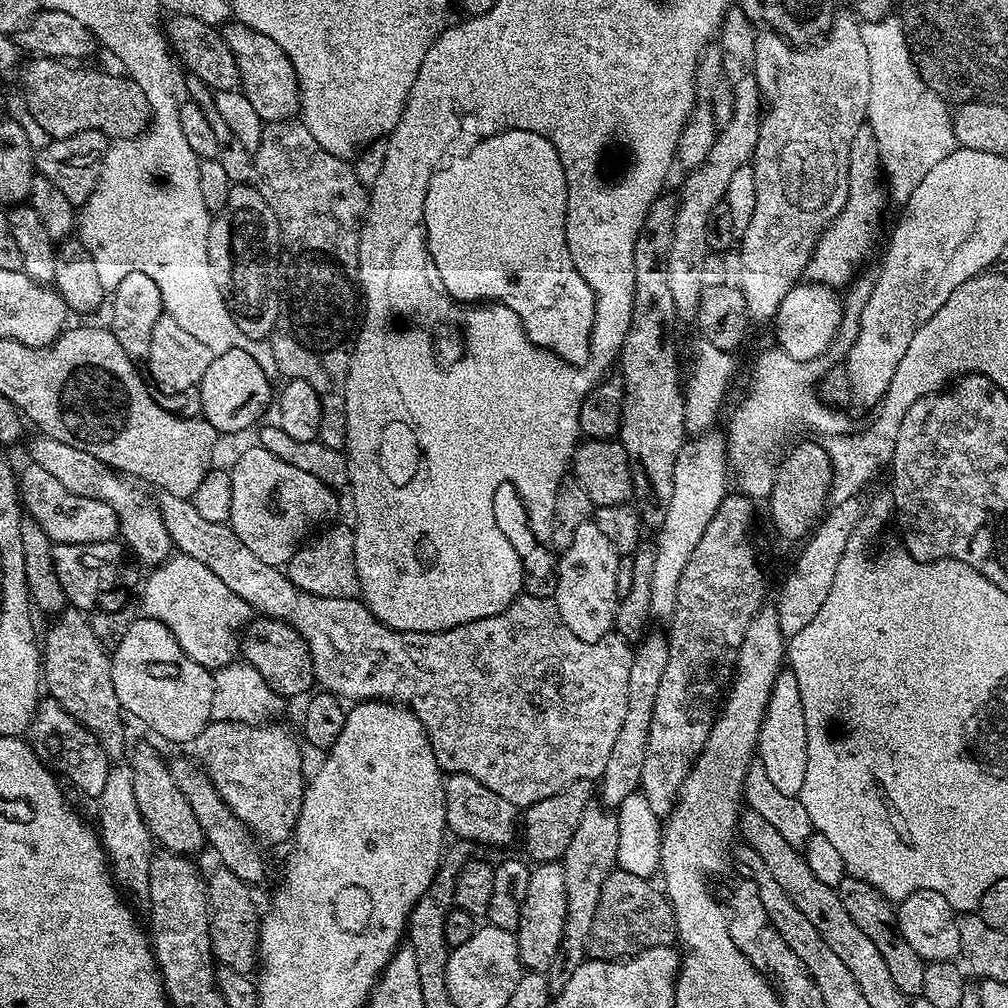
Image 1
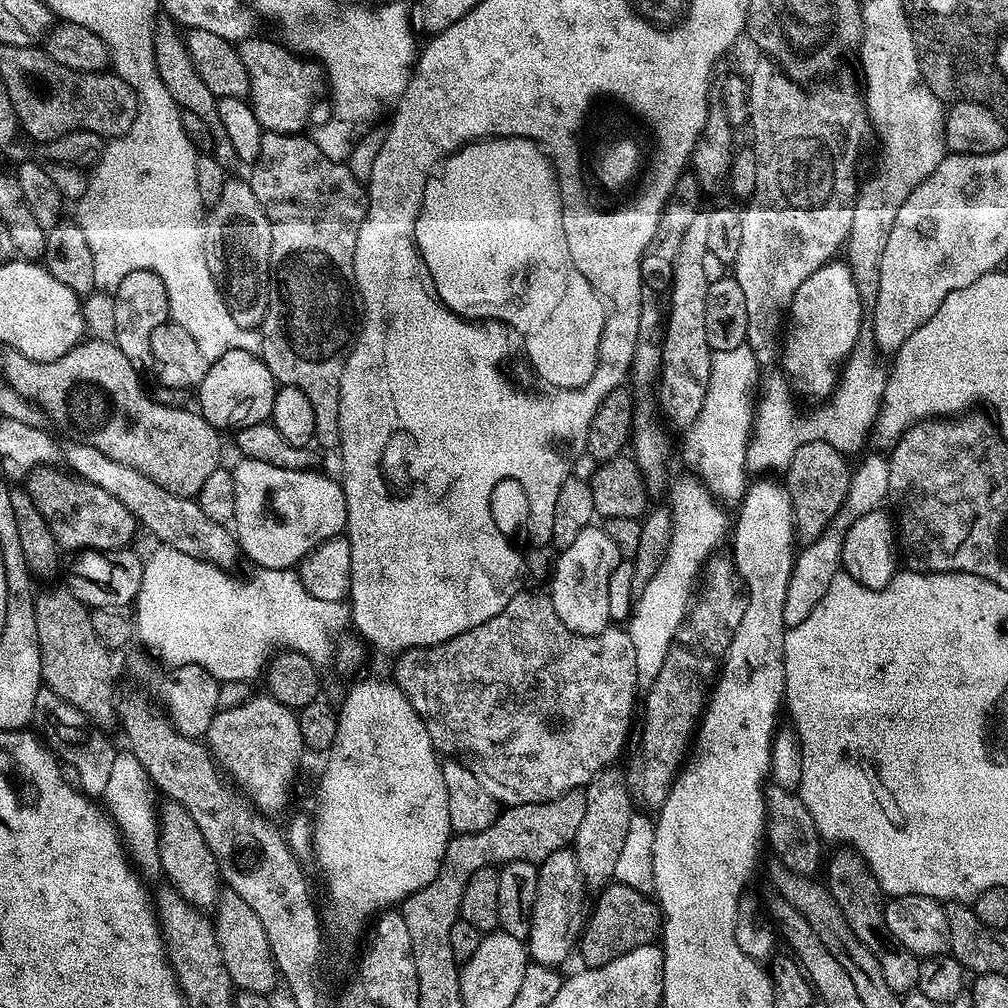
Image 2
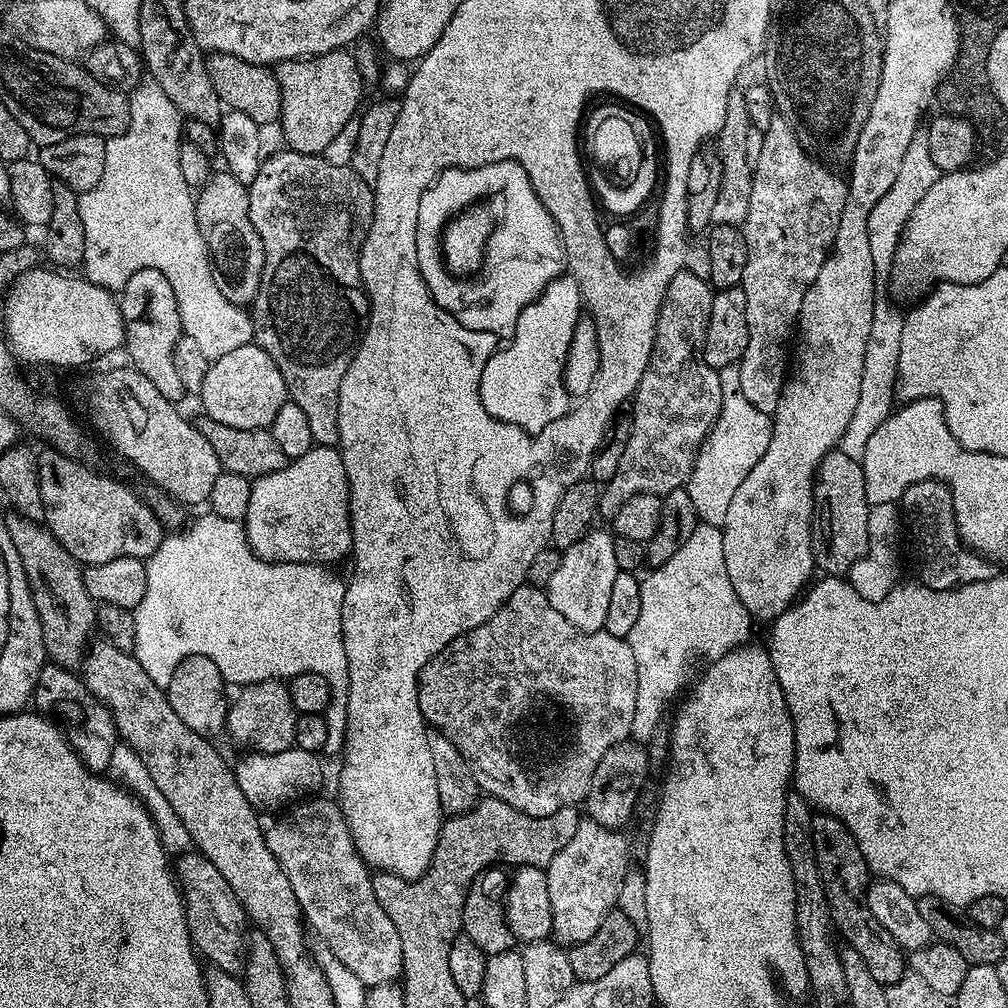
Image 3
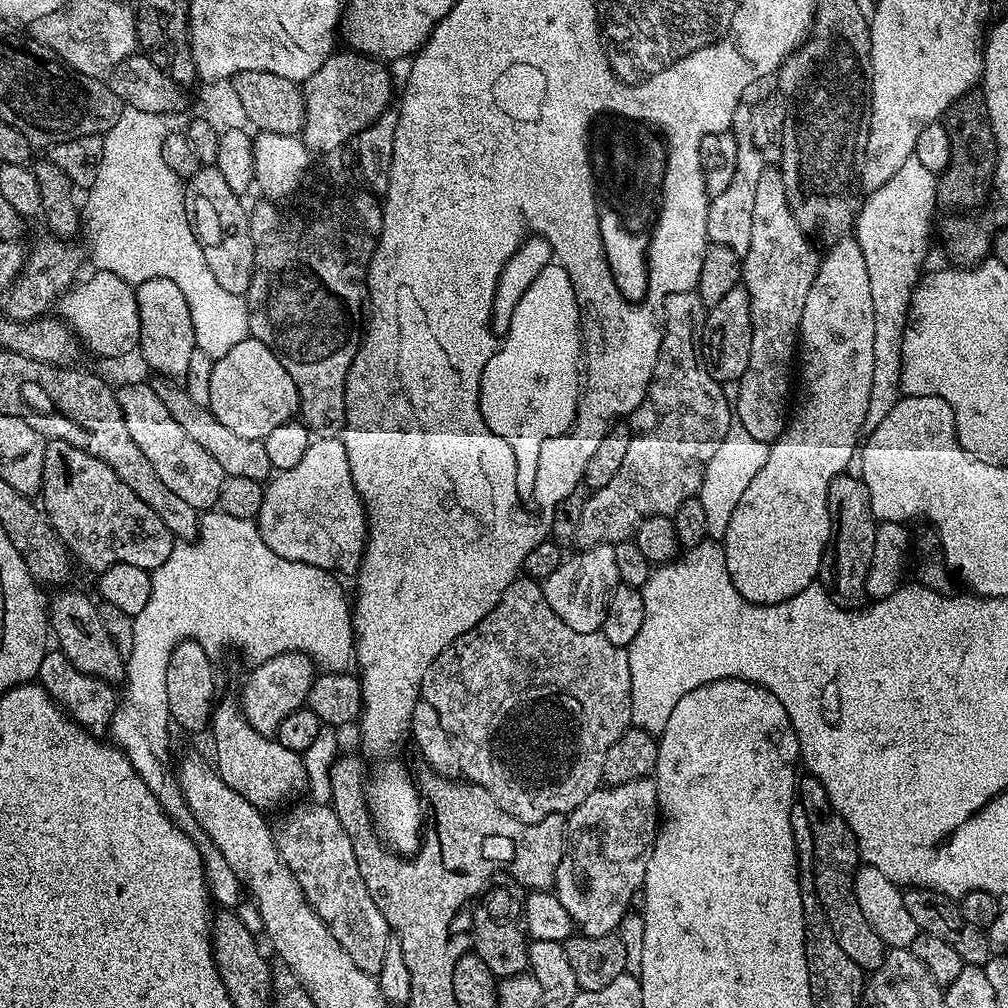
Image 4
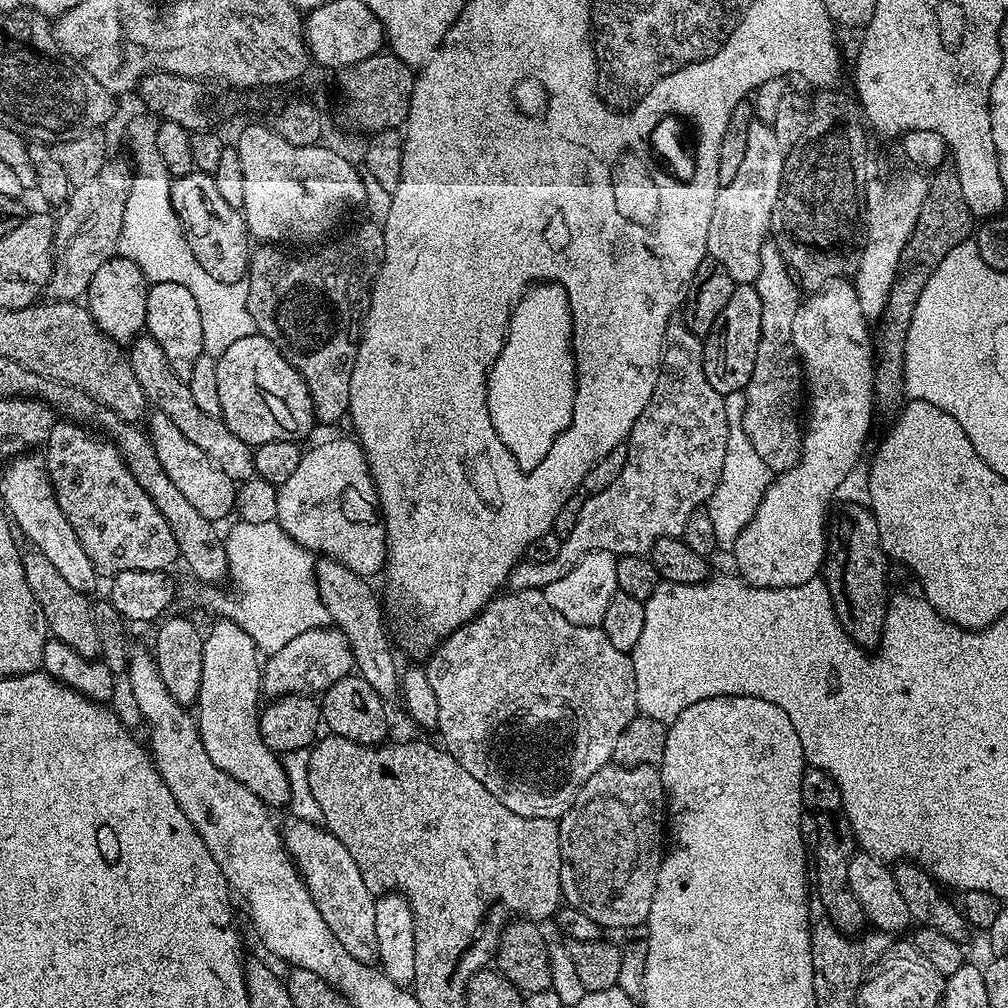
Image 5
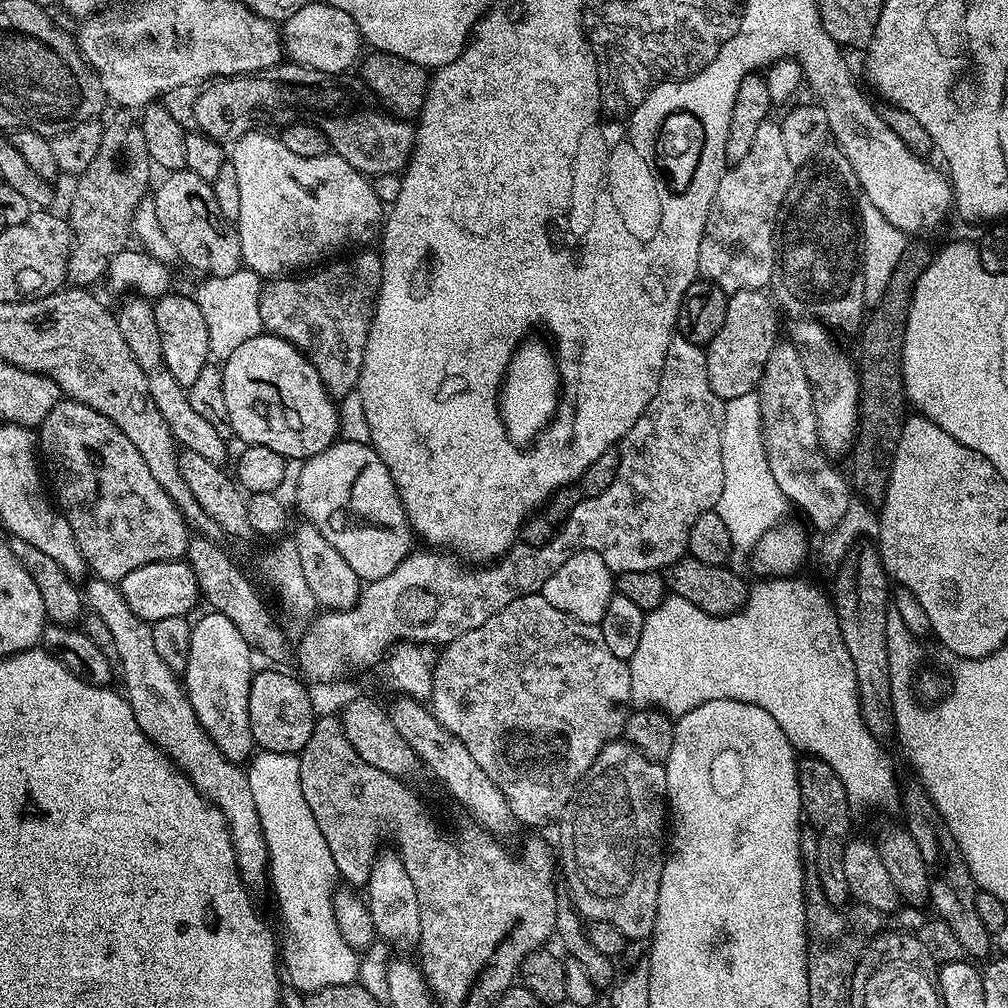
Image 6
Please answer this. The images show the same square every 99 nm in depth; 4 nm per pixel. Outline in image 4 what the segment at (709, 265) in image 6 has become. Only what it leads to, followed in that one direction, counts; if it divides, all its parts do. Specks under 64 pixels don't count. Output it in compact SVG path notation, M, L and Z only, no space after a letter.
M742 130L736 132L738 162L734 169L734 178L730 178L730 186L726 186L722 194L709 199L706 218L708 240L718 246L730 246L730 250L741 254L747 252L750 246L750 226L754 222L754 197L758 190L758 180L762 178L766 167L757 137L751 131L748 132L742 132Z

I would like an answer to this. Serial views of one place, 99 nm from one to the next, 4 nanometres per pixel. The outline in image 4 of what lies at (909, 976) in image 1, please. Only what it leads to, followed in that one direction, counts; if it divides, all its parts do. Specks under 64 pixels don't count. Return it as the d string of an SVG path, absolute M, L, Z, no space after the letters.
M807 774L798 780L798 803L806 810L806 822L810 822L810 834L814 842L811 865L814 878L815 893L818 902L824 907L830 930L834 930L834 938L838 938L838 946L853 962L865 970L875 970L882 966L886 945L874 931L874 926L866 922L866 914L858 906L858 894L854 894L854 878L862 861L858 842L854 838L854 830L846 826L846 818L834 810L830 798L826 794L826 786L818 782L818 778Z

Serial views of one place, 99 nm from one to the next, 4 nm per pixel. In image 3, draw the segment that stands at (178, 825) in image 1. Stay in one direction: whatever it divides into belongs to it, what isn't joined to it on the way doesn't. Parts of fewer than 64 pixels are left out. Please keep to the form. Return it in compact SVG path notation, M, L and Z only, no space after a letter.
M191 850L180 861L175 861L174 871L184 897L184 917L188 933L197 953L213 968L233 974L243 973L246 963L246 939L244 931L250 921L240 899L230 890L230 882L218 874L218 866L210 863L199 851Z

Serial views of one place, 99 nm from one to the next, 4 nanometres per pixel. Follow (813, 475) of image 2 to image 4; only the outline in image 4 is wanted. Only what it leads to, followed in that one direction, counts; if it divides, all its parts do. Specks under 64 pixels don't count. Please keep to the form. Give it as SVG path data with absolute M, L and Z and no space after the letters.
M856 474L836 476L828 487L828 512L834 529L830 546L825 547L820 563L819 583L841 608L856 610L865 603L865 584L874 558L877 521L872 515L870 490Z

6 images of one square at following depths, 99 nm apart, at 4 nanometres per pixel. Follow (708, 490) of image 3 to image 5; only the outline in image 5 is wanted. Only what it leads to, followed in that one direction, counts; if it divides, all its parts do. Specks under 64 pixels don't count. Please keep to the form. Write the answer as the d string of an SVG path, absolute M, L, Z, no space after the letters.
M731 392L724 398L726 418L728 419L728 445L726 446L726 462L722 466L722 474L716 483L714 494L706 505L710 523L714 525L714 538L717 549L735 549L738 536L754 518L768 485L772 483L773 473L768 471L766 462L758 458L754 446L750 446L750 438L746 438L744 429L744 411L746 410L747 395L744 392Z

